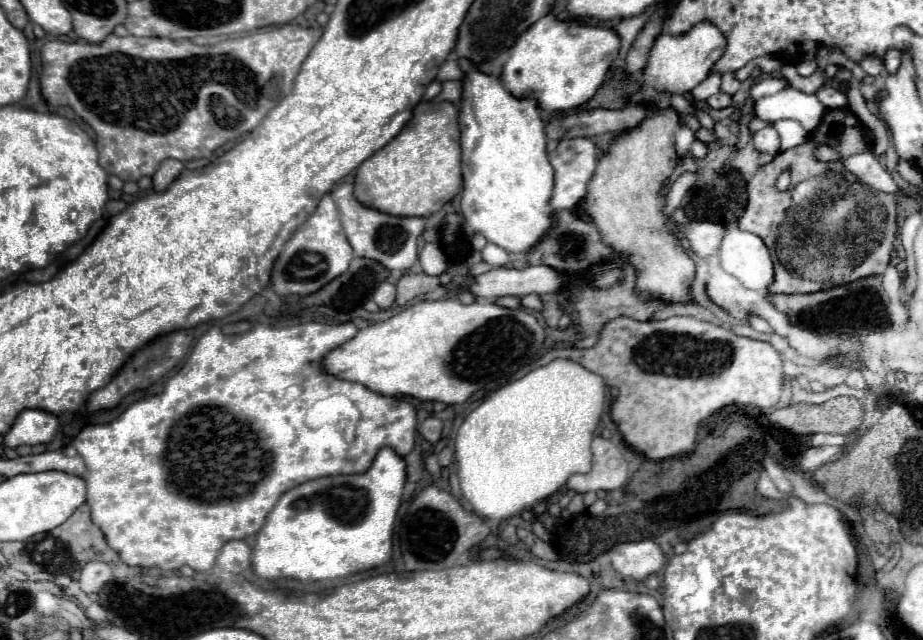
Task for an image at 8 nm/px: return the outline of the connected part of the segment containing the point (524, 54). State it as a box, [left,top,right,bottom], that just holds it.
[501,16,621,110]

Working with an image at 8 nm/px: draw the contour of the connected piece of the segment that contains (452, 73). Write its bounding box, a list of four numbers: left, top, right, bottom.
[437,60,459,80]

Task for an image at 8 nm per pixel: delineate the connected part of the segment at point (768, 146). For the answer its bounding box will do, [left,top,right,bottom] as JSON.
[753,126,781,154]

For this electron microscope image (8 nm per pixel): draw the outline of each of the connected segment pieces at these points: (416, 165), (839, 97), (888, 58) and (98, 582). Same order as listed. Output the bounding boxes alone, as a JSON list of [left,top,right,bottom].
[[355,102,461,218],[817,84,847,108],[885,48,901,74],[81,562,113,594]]

